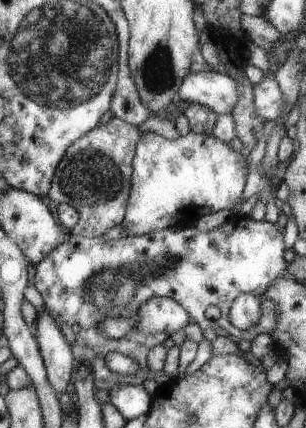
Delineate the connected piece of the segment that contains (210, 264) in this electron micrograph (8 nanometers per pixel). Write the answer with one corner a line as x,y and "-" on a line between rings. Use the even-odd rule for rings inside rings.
235,212
217,228
205,232
200,232
193,224
183,224
179,228
162,228
149,231
141,236
126,236
109,241
102,241
100,236
83,238
82,236
70,235
68,241
56,246
48,255
35,264
34,289
40,293
44,303
43,306
53,317
64,339
69,341
75,363
84,362
84,359
86,359
93,371
94,388
104,395
116,384
139,384
141,379
150,373
147,368
147,351
166,338
163,332
148,335
132,330
119,340
111,340
96,329
100,317
107,312
110,314
134,314
149,297
163,297
173,299
176,303
179,303
188,314
188,321
196,323
201,331
206,331
206,329
214,331
216,327
222,327
227,335
246,341
250,341
258,334
269,335
274,322
278,321
273,301
266,301
262,297
258,321
250,329
244,331
232,327
229,322
229,307
239,293
253,293
259,298
264,296
272,281
280,275
280,271
286,269
288,260
286,260
283,252
283,233
278,231
276,224
264,220
254,221
248,215
242,216
-
210,305
214,305
220,310
218,319
209,320
204,316
204,311
-
110,351
117,351
132,358
139,368
132,375
110,371
102,363
104,355
110,353

